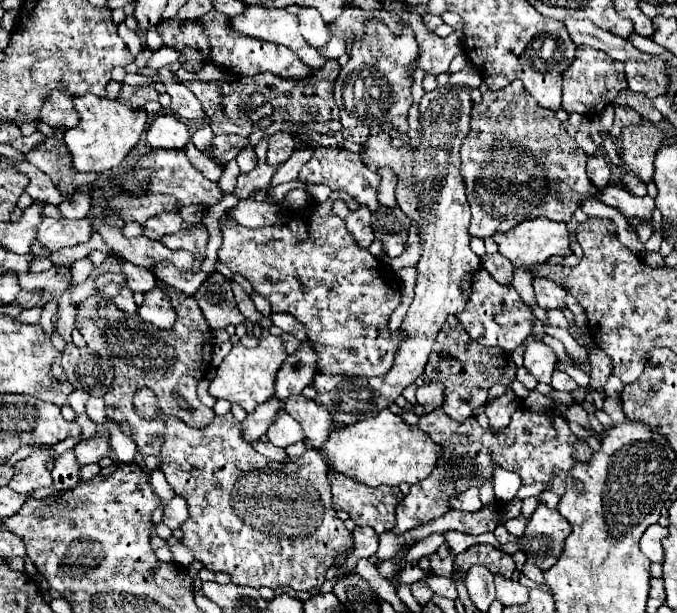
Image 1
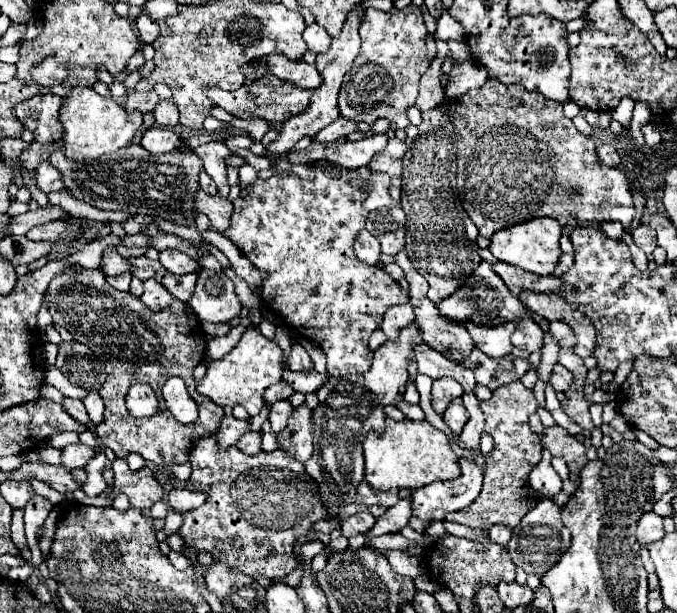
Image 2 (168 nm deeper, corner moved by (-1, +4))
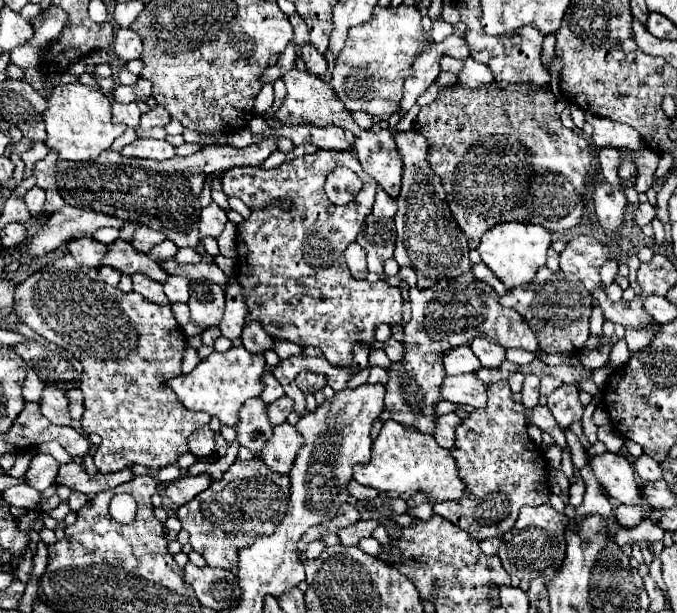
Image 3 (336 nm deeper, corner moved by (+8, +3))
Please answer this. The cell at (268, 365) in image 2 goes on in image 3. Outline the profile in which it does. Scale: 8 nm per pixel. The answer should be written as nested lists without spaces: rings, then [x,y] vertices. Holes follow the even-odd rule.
[[[232,346],[226,352],[212,352],[190,374],[170,378],[166,386],[174,390],[178,402],[188,410],[206,412],[210,416],[216,416],[224,426],[236,426],[240,406],[248,398],[256,398],[264,390],[264,384],[260,382],[264,368],[266,362],[262,354],[250,354],[244,346]]]

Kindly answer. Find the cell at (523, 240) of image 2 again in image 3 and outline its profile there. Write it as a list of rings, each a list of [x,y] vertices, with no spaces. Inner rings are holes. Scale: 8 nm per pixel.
[[[508,222],[498,224],[490,228],[478,246],[478,252],[482,256],[482,262],[508,286],[510,290],[516,286],[526,286],[540,266],[546,264],[546,250],[552,244],[552,236],[544,226],[540,224],[520,224],[520,222]]]

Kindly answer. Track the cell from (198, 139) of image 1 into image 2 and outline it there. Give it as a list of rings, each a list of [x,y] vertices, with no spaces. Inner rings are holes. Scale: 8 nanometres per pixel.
[[[207,141],[201,143],[193,149],[201,161],[205,171],[213,177],[213,181],[217,183],[217,189],[221,195],[229,195],[229,179],[227,179],[227,167],[225,167],[225,157],[229,157],[229,147],[223,141]]]

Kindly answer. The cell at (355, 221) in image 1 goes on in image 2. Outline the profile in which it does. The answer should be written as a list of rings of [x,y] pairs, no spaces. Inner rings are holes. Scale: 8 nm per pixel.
[[[363,229],[363,231],[357,235],[355,255],[357,255],[361,261],[369,263],[369,265],[379,265],[379,267],[381,267],[381,261],[379,261],[379,255],[381,255],[379,241],[377,241],[377,237],[373,237],[367,229]]]

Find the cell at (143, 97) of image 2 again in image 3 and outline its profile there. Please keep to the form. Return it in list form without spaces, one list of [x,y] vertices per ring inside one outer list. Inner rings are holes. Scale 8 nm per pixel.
[[[132,102],[132,104],[112,104],[112,122],[122,122],[130,128],[138,128],[140,116],[148,112],[146,102]]]

